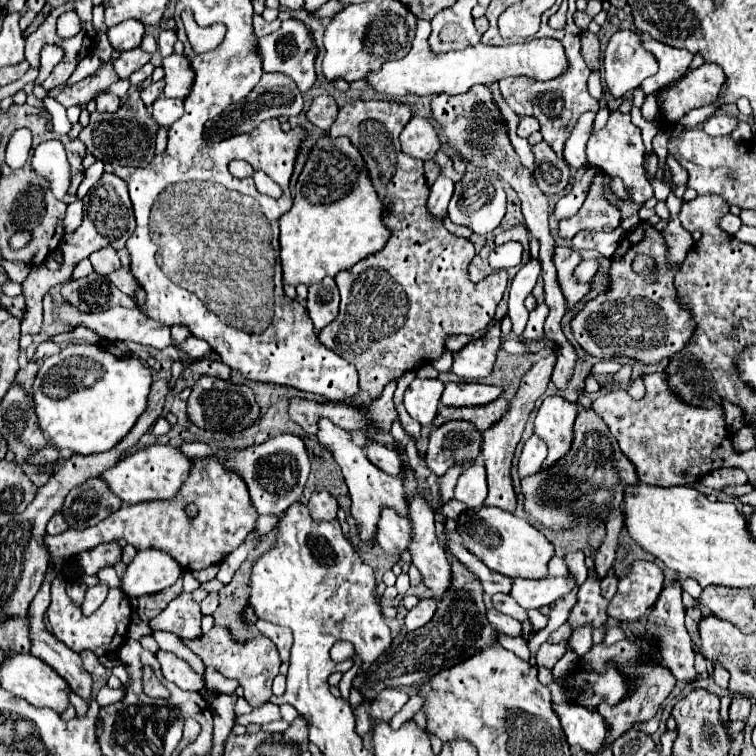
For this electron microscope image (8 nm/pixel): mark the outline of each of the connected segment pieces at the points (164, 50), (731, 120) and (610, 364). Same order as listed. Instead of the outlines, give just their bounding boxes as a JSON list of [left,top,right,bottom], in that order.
[[158,30,176,58],[702,114,738,136],[590,361,621,375]]

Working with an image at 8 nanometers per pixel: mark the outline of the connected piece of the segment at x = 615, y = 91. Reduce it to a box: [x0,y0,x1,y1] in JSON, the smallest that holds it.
[604,30,656,98]

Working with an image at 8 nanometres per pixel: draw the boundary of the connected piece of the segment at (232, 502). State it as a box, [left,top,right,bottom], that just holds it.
[46,458,258,570]

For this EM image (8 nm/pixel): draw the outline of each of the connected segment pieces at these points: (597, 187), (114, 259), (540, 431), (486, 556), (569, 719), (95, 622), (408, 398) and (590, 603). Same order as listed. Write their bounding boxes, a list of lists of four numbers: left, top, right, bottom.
[[560,172,620,240],[88,246,120,276],[534,396,578,470],[458,508,554,578],[552,704,608,752],[48,578,132,656],[404,378,444,426],[568,578,609,628]]

